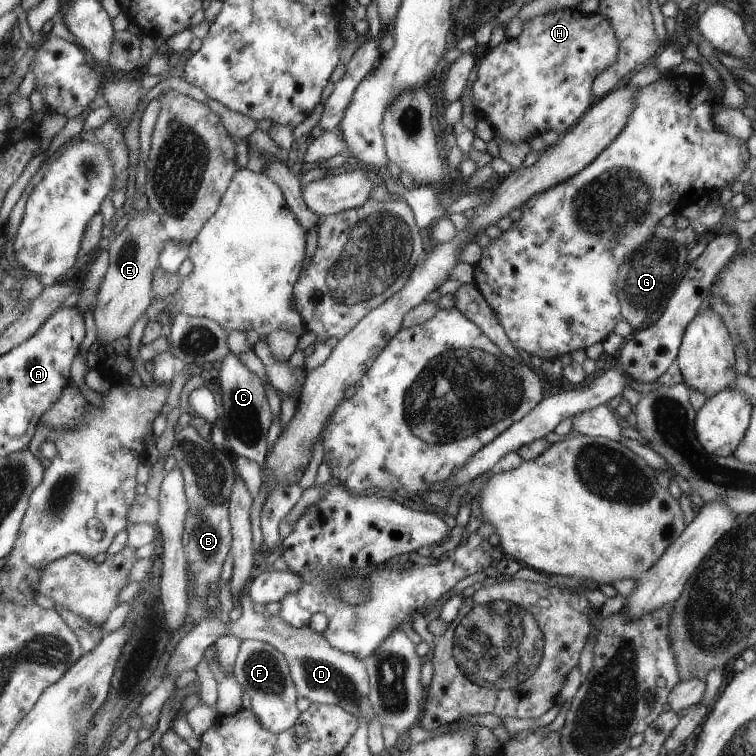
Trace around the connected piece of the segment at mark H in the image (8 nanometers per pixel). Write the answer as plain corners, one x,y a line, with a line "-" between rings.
576,7
553,8
538,16
523,20
522,28
517,36
514,36
513,38
505,37
497,44
497,46
492,48
487,47
479,60
476,72
477,79
472,82
471,86
469,86
469,91
467,92
471,101
471,106
474,108
473,112
475,117
476,119
485,119
489,123
489,126
492,129
492,138
496,141
497,145
503,143
519,144
520,142
530,140
533,136
539,136
545,131
555,131
560,135
563,135
582,118
585,112
587,112
597,100
592,93
592,84
600,73
605,71
610,64
615,62
618,51
619,40
616,37
614,28
612,27
610,20
607,20
607,17
604,17
599,13
584,13
583,11
579,11

